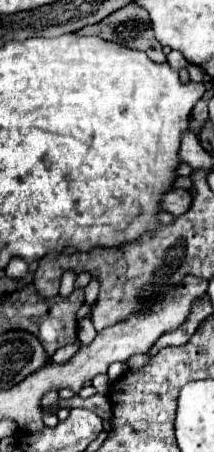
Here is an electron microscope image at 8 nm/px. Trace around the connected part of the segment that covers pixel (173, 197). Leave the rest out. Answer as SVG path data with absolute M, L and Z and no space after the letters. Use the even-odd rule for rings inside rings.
M173 188L167 192L167 196L163 198L163 210L171 212L173 216L181 216L183 212L189 210L193 202L193 194L189 190L183 188Z

